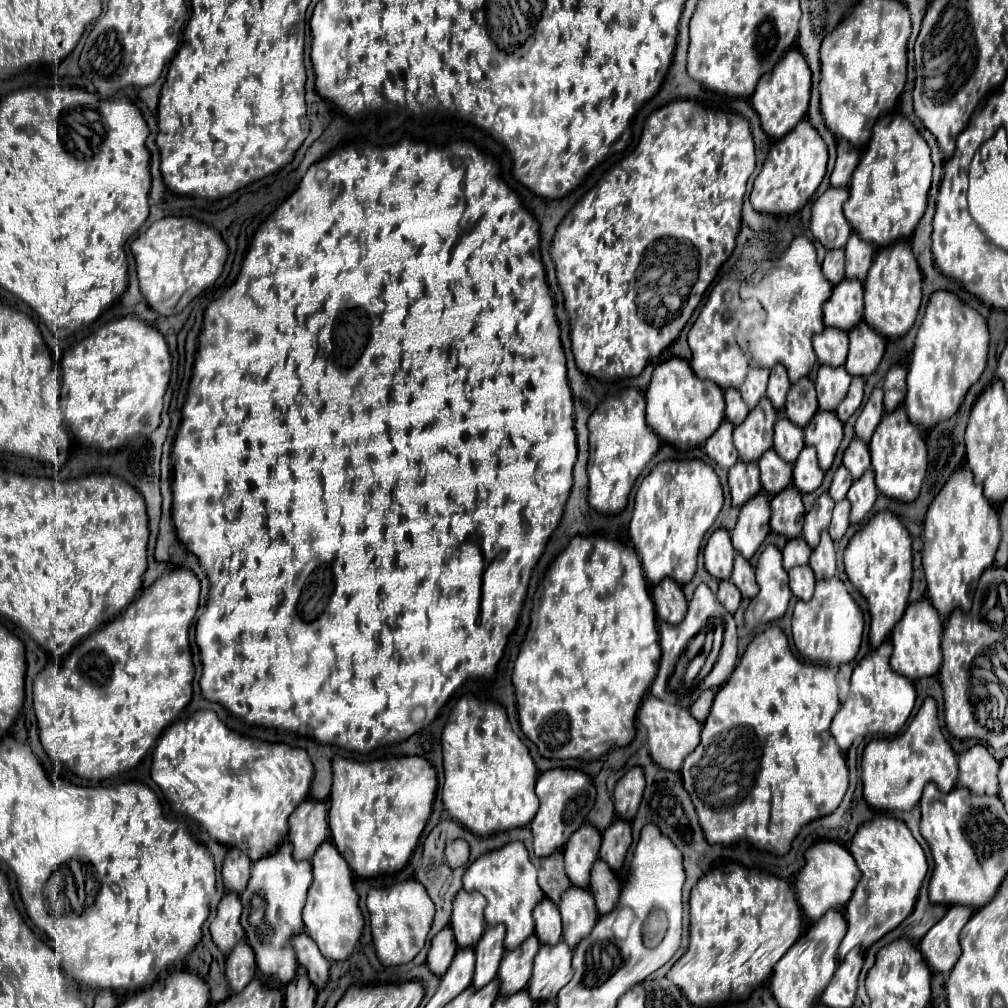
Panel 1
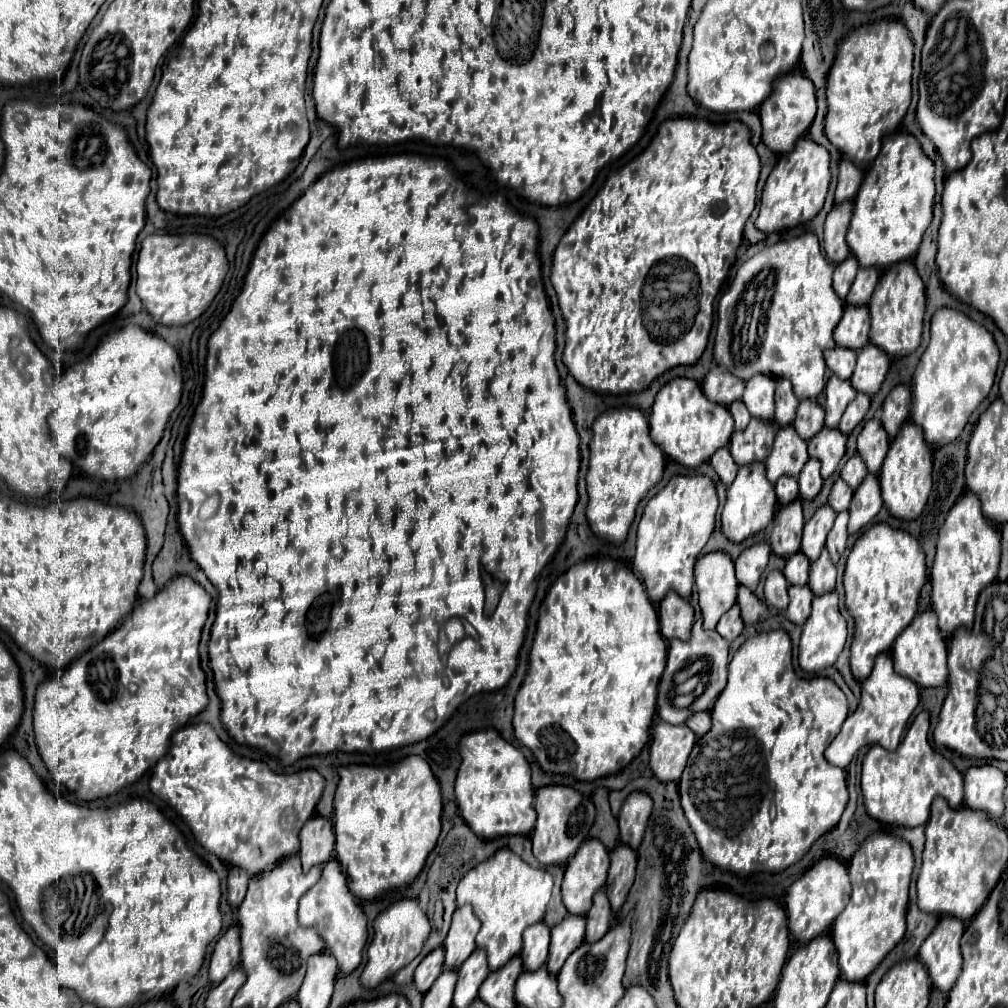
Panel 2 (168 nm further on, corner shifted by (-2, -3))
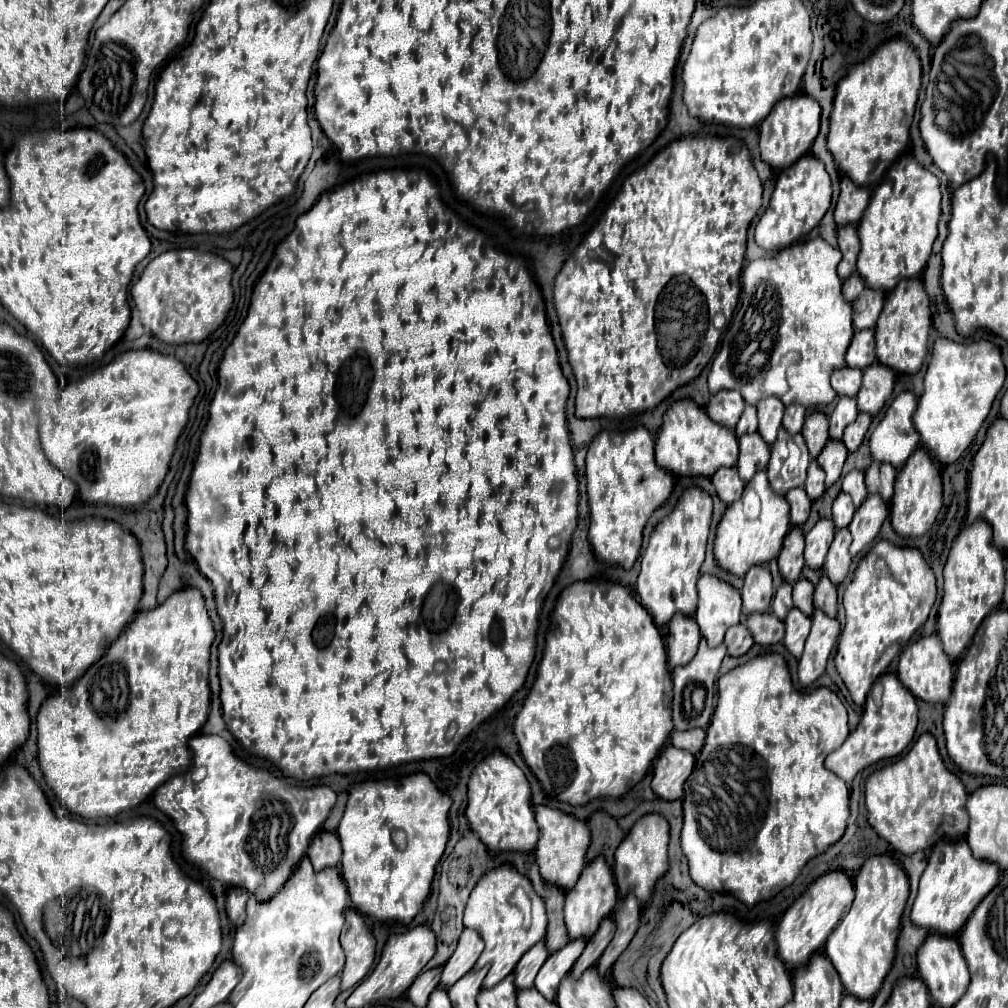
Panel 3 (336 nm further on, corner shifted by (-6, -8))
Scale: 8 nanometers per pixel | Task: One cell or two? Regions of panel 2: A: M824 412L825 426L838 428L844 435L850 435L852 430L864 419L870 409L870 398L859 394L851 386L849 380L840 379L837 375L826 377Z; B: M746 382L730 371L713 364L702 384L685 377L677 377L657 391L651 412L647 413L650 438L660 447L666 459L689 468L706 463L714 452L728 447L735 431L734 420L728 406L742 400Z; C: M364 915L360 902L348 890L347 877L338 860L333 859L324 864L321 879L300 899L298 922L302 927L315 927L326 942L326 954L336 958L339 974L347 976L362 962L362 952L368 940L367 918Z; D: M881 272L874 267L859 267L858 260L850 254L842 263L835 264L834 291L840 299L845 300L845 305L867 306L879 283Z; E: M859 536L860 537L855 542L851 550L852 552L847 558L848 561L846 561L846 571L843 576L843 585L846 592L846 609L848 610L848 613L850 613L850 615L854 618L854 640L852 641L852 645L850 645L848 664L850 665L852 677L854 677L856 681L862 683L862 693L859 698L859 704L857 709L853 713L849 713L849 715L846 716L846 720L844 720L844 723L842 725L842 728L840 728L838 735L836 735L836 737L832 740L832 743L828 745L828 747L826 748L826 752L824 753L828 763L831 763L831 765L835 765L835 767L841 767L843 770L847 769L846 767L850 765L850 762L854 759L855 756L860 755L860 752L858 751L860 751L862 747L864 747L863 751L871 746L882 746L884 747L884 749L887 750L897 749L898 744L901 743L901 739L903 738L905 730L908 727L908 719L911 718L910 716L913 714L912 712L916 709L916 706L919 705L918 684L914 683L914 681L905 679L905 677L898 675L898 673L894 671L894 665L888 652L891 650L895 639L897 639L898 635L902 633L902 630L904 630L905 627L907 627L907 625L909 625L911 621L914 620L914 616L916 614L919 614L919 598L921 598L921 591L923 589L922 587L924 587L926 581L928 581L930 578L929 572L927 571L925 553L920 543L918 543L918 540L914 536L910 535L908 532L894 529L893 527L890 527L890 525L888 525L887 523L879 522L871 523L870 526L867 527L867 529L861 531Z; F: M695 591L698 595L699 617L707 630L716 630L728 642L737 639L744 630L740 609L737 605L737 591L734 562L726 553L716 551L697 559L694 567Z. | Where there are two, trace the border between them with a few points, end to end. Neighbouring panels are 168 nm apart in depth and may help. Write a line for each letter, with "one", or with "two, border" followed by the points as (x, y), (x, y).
A: two, border (858, 393), (843, 411), (837, 425), (838, 427)
B: two, border (701, 384), (701, 391), (708, 398), (713, 402), (722, 404), (726, 408)
C: one
D: two, border (859, 267), (845, 295), (845, 299)
E: two, border (887, 653), (882, 652), (874, 660), (873, 667), (861, 682)
F: two, border (736, 604), (719, 619), (715, 626), (716, 629)

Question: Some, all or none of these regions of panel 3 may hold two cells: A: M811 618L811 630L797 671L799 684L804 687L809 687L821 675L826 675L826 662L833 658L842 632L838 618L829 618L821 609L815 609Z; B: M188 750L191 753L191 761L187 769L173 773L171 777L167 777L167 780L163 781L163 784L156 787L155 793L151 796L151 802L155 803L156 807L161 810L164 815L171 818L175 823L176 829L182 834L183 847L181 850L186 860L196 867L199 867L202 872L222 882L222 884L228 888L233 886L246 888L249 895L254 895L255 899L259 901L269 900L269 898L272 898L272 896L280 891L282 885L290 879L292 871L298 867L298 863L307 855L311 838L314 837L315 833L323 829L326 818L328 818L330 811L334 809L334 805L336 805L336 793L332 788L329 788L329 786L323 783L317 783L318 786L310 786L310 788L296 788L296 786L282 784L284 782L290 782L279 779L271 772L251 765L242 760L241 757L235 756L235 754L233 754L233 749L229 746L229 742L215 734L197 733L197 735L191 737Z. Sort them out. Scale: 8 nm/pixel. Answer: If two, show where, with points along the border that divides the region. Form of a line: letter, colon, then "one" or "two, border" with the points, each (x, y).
A: one
B: one

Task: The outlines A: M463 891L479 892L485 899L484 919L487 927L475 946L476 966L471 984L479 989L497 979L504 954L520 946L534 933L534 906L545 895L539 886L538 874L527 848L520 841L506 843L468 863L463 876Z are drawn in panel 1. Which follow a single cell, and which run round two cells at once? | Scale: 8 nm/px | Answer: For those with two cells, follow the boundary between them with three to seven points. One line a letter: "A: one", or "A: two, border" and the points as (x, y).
A: two, border (487, 926), (497, 923), (504, 926), (503, 945), (507, 950)

